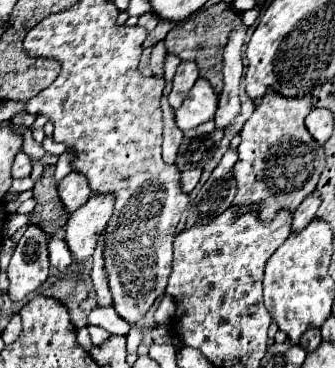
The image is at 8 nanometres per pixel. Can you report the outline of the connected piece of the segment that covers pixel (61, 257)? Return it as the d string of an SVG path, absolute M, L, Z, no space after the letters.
M49 237L49 257L51 257L51 265L57 267L59 271L67 269L67 265L71 263L71 251L69 251L65 239Z

